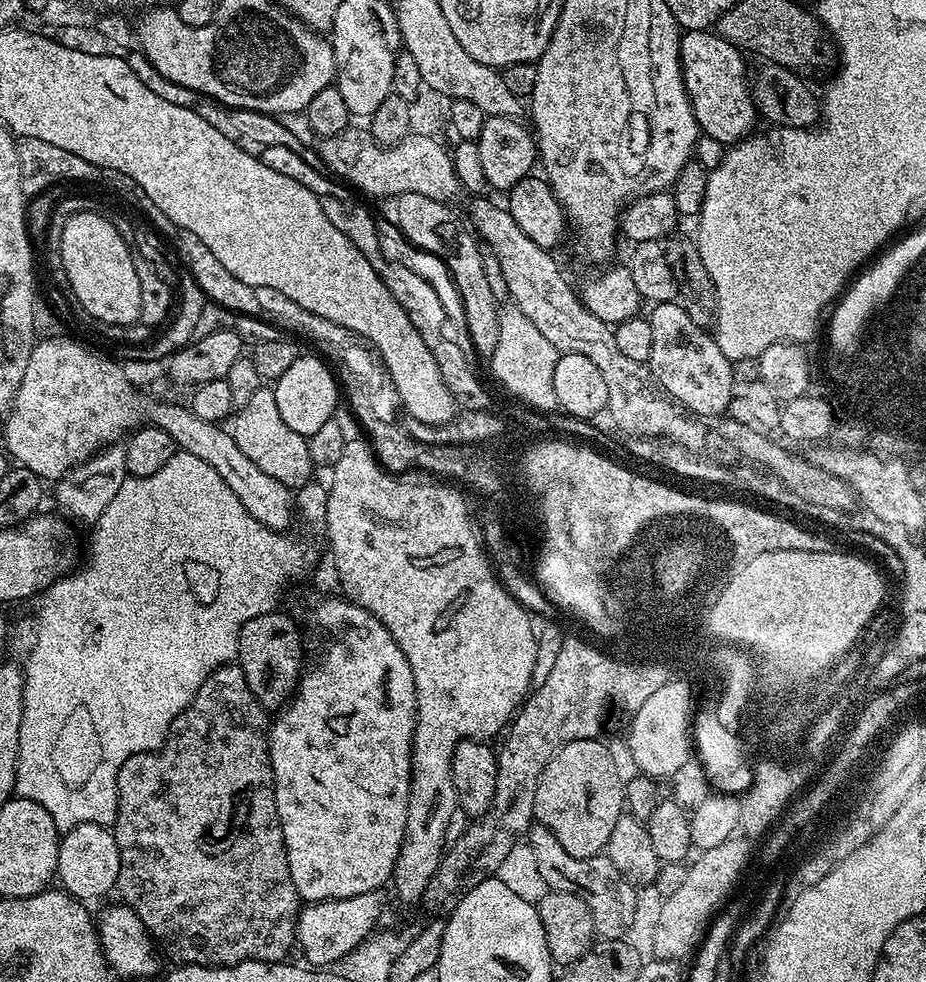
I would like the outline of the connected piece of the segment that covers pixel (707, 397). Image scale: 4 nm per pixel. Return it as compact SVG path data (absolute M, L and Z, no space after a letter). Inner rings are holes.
M676 300L666 301L665 304L652 304L652 313L647 317L654 343L650 346L650 358L646 365L655 385L666 396L671 396L681 409L700 416L720 416L724 411L731 409L734 404L734 391L732 380L732 363L722 354L715 335L711 331L699 328L690 314Z

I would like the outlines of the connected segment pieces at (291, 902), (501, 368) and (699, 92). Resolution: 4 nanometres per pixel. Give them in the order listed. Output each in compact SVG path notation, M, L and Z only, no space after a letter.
M239 663L224 664L209 674L190 706L186 706L186 710L178 714L178 718L170 726L163 746L158 751L140 752L131 760L122 762L118 770L114 833L121 854L121 868L115 887L120 892L119 899L134 909L138 918L142 918L153 941L159 947L161 944L165 954L173 956L180 964L227 966L247 960L284 962L289 959L288 951L296 944L296 917L300 915L302 901L290 878L284 835L278 818L274 774L268 757L268 733L264 716L266 710L254 698Z
M515 305L501 311L498 343L490 354L490 366L495 378L527 407L544 414L559 407L557 395L554 394L554 371L559 355L557 348L539 333L538 326Z
M685 31L681 35L680 69L688 100L701 133L714 138L722 146L731 146L745 139L753 131L752 119L758 116L750 91L750 68L744 65L744 60L745 53L728 40L723 40L715 31Z

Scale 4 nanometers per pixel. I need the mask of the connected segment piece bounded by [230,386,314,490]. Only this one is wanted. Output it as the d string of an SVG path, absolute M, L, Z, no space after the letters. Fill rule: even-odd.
M261 386L251 396L250 402L238 409L235 420L236 425L230 428L234 442L238 442L238 450L242 450L242 454L246 454L246 458L250 458L258 470L270 474L270 478L278 478L278 482L293 490L298 490L313 479L314 465L307 439L302 434L294 434L294 430L286 426L282 413L278 411L278 402L274 402L271 387Z

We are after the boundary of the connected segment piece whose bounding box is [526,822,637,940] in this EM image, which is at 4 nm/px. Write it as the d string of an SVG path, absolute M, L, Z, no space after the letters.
M533 823L526 833L526 843L532 848L537 859L538 870L542 878L553 892L574 894L590 906L590 918L594 918L597 937L605 940L622 940L629 934L632 923L636 920L637 889L622 874L618 874L618 866L608 860L607 855L591 856L585 860L574 858L574 854L566 854L562 850L562 842L554 838L554 834L545 824Z

